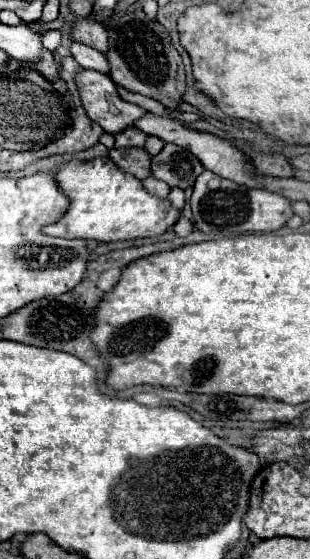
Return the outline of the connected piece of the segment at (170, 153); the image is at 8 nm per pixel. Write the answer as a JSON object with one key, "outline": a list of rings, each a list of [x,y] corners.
{"outline":[[[166,144],[162,152],[152,158],[152,176],[182,190],[194,186],[196,178],[202,172],[204,166],[200,160],[196,160],[192,152],[176,148],[176,144]]]}

